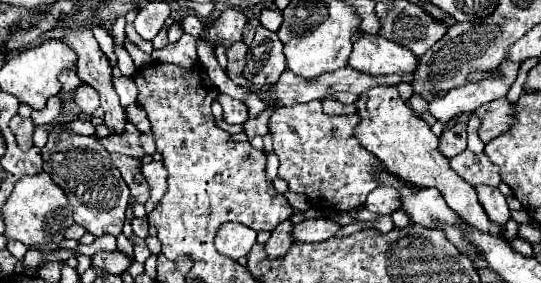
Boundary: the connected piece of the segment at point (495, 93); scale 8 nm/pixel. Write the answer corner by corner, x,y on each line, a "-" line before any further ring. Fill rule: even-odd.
503,61
491,77
477,83
467,83
463,87
455,87
445,97
431,101
429,113
435,115
441,123
447,123
451,117
457,117
461,113
473,113
479,105
505,97
505,93
517,79
521,65
523,63

